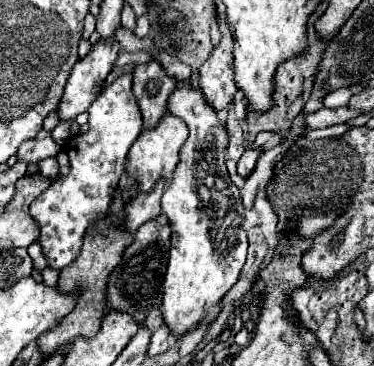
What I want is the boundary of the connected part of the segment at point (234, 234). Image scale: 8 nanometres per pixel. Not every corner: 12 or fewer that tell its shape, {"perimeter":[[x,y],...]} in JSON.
{"perimeter":[[179,83],[189,137],[163,193],[163,321],[211,325],[245,265],[227,131]]}

